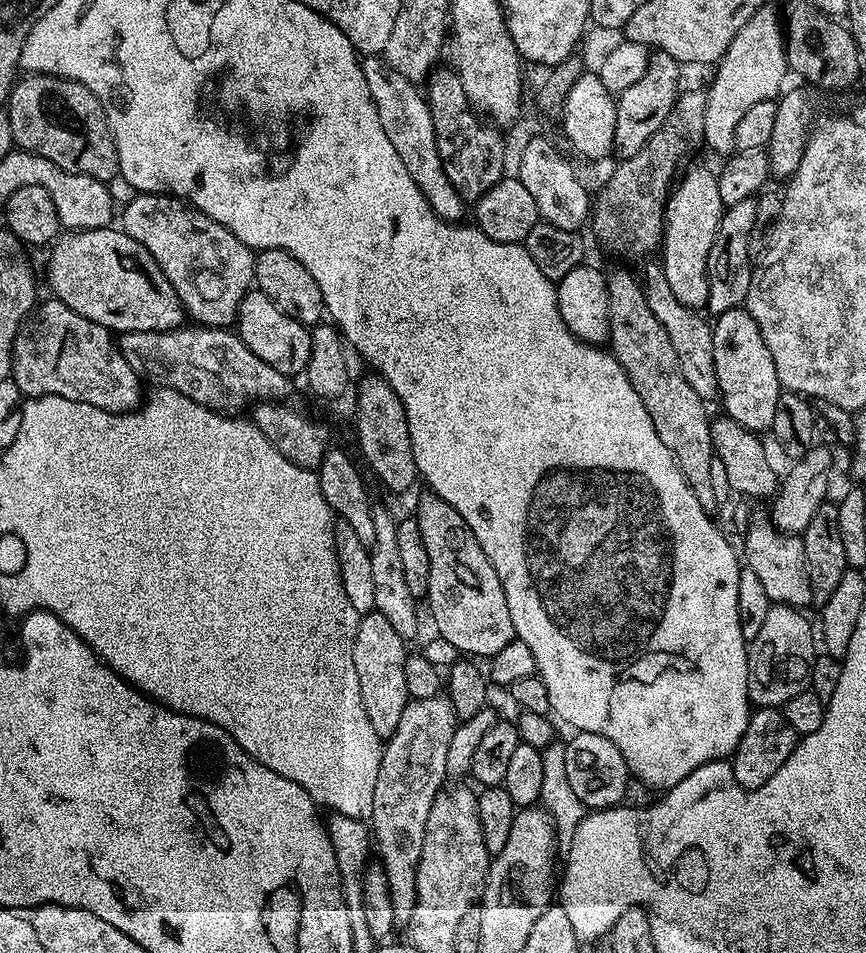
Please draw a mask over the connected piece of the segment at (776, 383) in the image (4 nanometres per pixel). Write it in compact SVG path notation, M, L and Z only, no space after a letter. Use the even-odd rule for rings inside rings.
M741 306L715 317L711 327L714 374L719 403L724 403L723 415L750 432L767 433L774 422L774 406L778 406L782 389L778 370L774 370L774 358L770 358L770 350L766 350L758 322L754 322L747 307Z

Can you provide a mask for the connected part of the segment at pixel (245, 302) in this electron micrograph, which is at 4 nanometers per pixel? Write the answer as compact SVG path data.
M249 290L245 294L236 315L234 328L242 342L246 342L246 346L254 350L254 354L258 354L262 362L266 362L266 366L274 366L278 374L296 378L299 372L301 375L307 369L310 362L311 331L294 318L282 314L282 310L278 310L278 306L274 306L274 302L266 298L266 294L258 290Z

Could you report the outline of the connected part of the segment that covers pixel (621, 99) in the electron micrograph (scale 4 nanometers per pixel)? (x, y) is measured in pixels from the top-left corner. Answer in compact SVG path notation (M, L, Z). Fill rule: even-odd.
M653 51L646 74L642 74L642 78L634 82L634 86L630 86L615 97L614 152L617 157L638 154L638 150L642 150L642 146L646 146L646 142L650 142L652 135L664 125L666 118L672 113L677 96L682 91L680 72L682 72L682 65L674 58L670 58L670 54Z

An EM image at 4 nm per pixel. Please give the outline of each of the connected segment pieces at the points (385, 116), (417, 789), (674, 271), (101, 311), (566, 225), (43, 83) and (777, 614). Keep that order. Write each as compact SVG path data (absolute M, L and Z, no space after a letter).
M365 57L361 64L371 97L374 98L378 118L381 119L382 130L385 131L386 138L393 143L398 158L405 163L406 170L414 179L415 185L422 190L431 209L444 221L459 223L465 217L463 214L466 204L443 168L427 97L421 89L419 92L419 87L413 81L398 74L381 57Z
M445 695L410 700L403 708L395 733L387 737L384 744L378 781L374 786L374 803L368 818L373 839L379 843L380 867L387 875L394 918L400 926L409 923L417 902L416 876L426 822L448 776L447 751L457 723L452 704Z
M708 168L683 169L682 175L675 181L674 187L668 194L668 204L664 207L664 238L662 241L662 267L666 280L670 282L672 293L682 305L695 310L704 310L708 307L708 259L710 246L714 246L714 234L718 234L718 222L724 213L722 194L718 194L717 173Z
M109 226L81 232L69 231L51 245L50 251L52 253L48 256L48 284L52 287L51 295L66 306L70 306L70 310L82 314L82 318L90 318L90 322L98 322L98 326L107 328L113 334L170 332L185 323L186 313L182 302L174 286L170 286L170 278L162 274L162 266L154 262L146 246L134 242L134 238L130 238L119 227Z
M536 136L520 152L520 172L518 179L530 195L540 211L543 223L553 224L562 230L580 232L590 220L590 196L584 189L582 181L576 177L572 164L544 136Z
M41 72L21 75L13 83L12 93L8 95L6 114L10 118L12 142L17 149L33 152L54 162L54 166L62 170L72 174L86 174L95 180L107 182L118 175L120 159L104 107L93 92L86 90L86 86L61 76L47 76Z
M771 605L758 635L748 644L747 694L755 707L781 707L809 687L816 634L804 615L797 608Z

